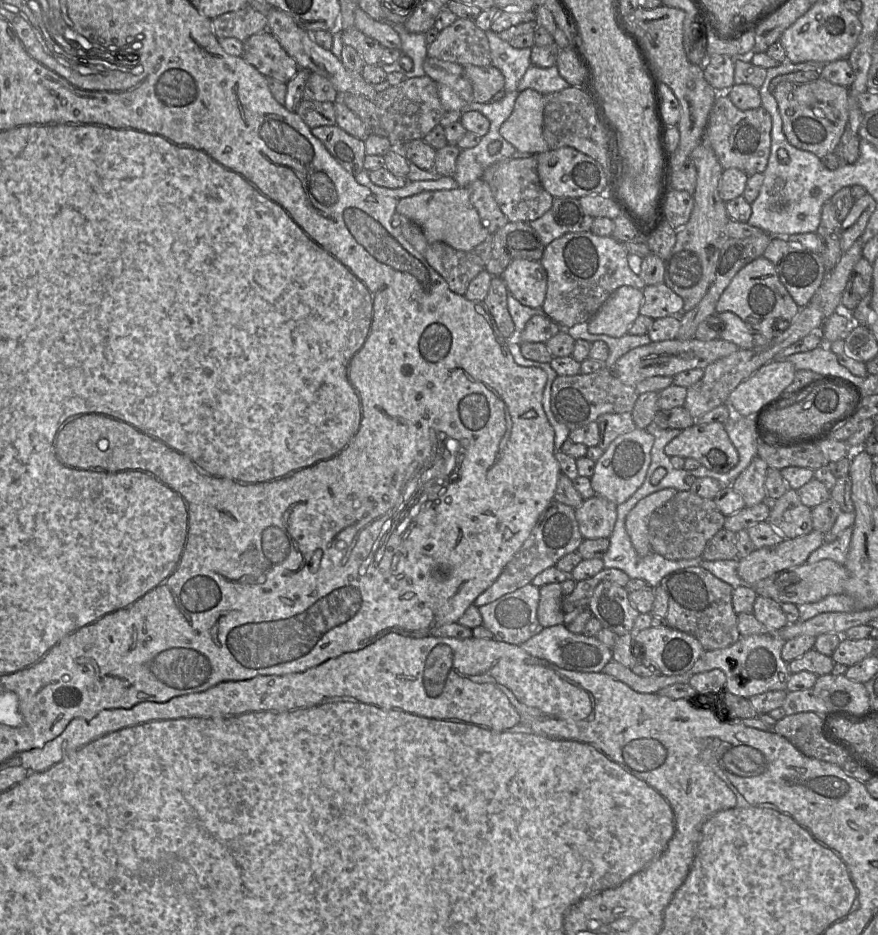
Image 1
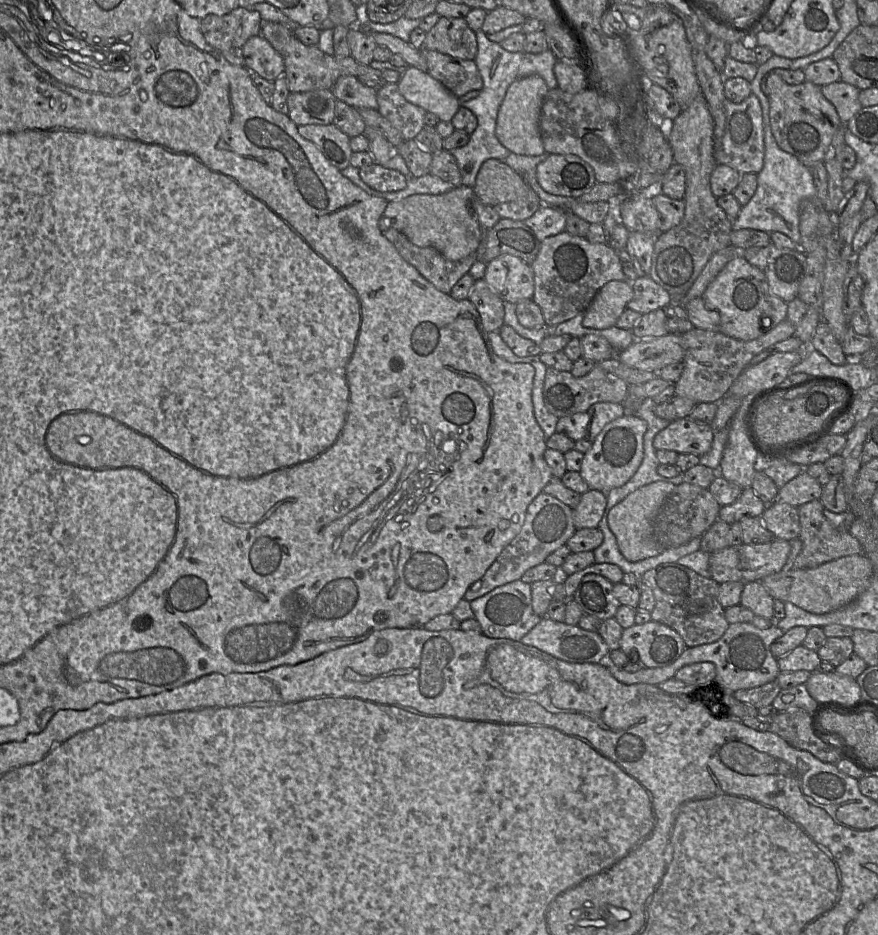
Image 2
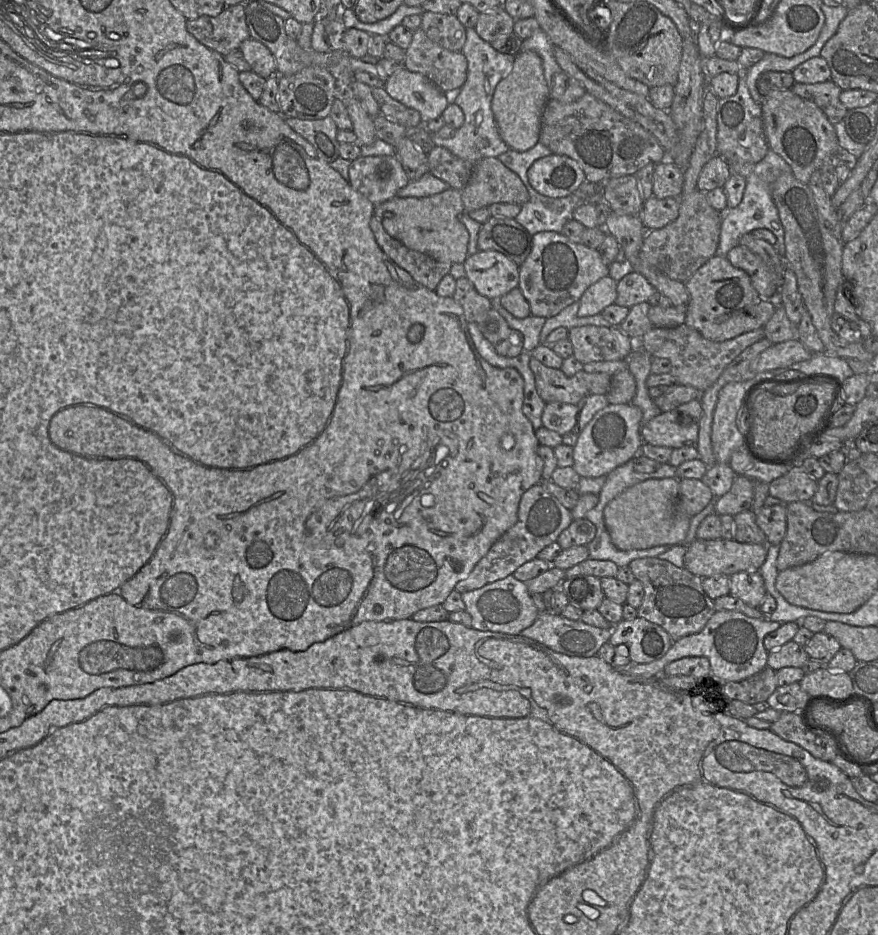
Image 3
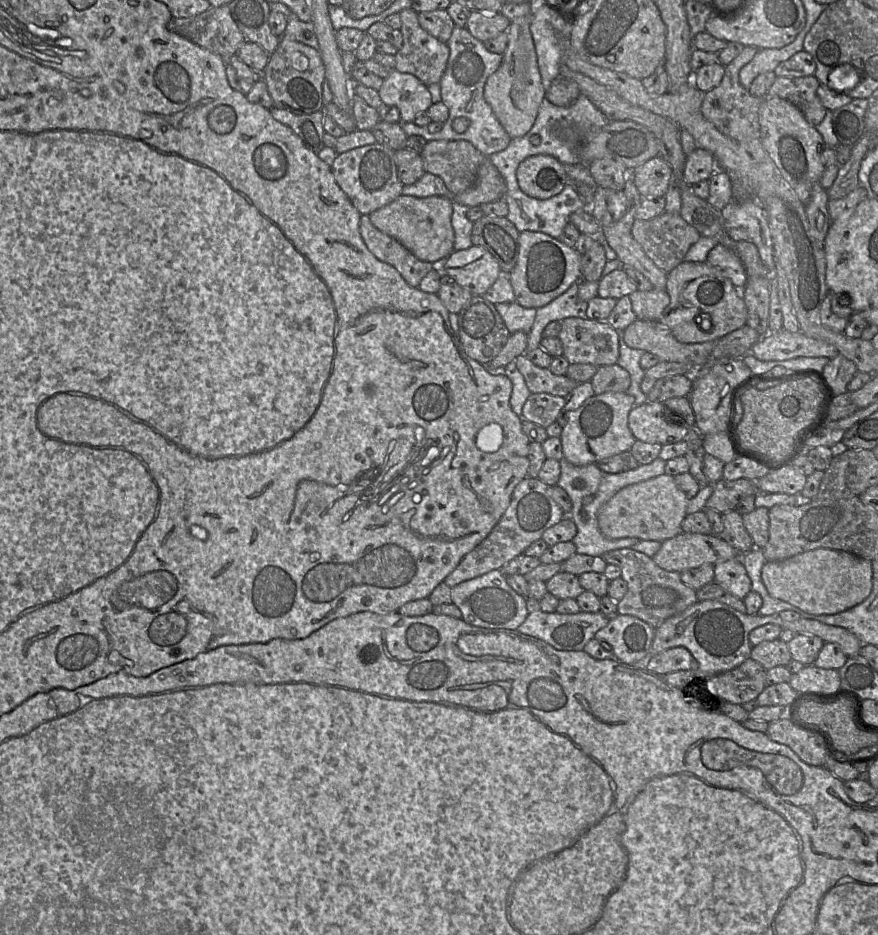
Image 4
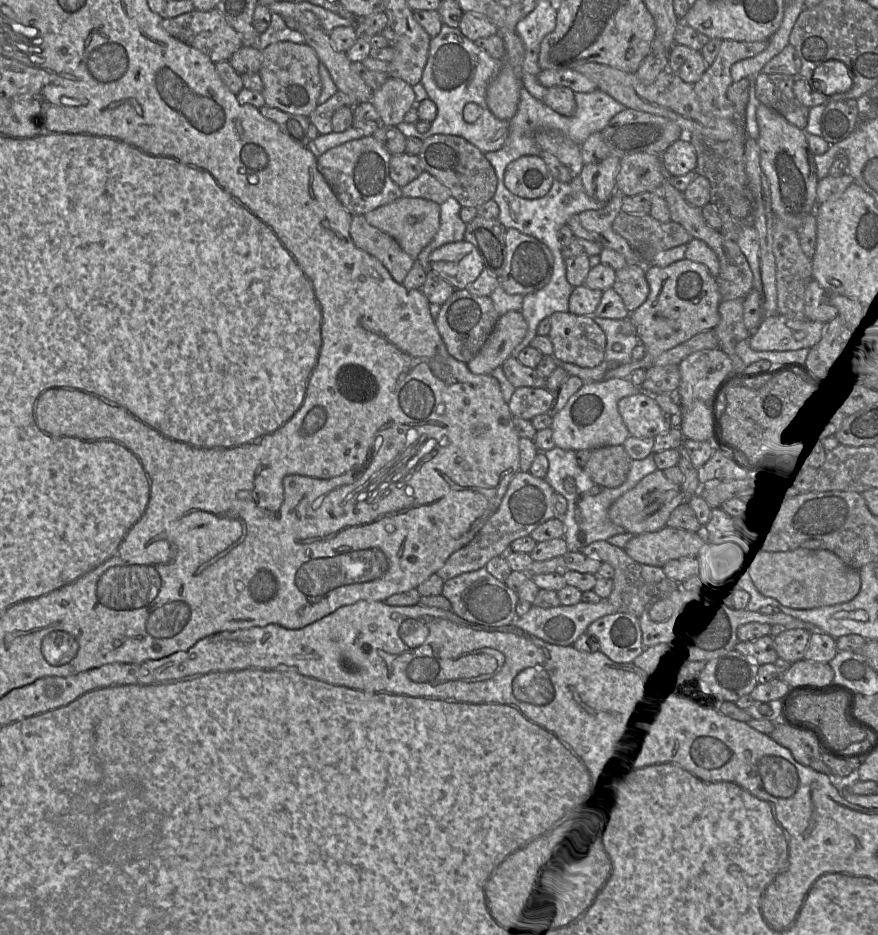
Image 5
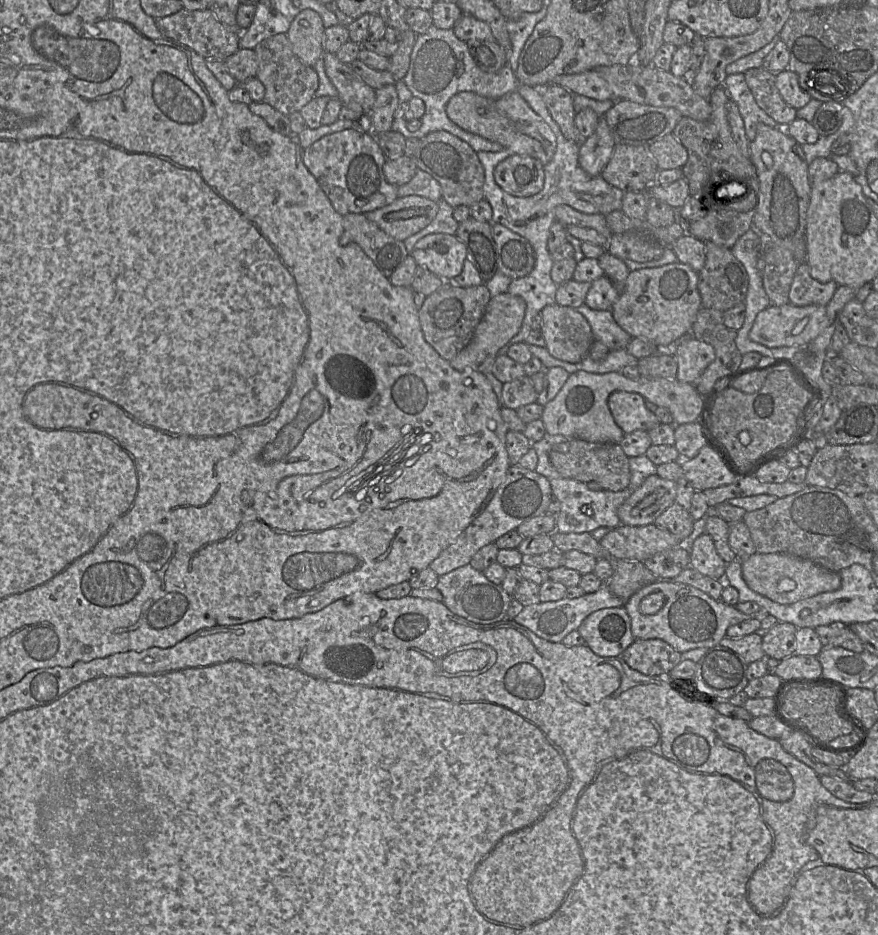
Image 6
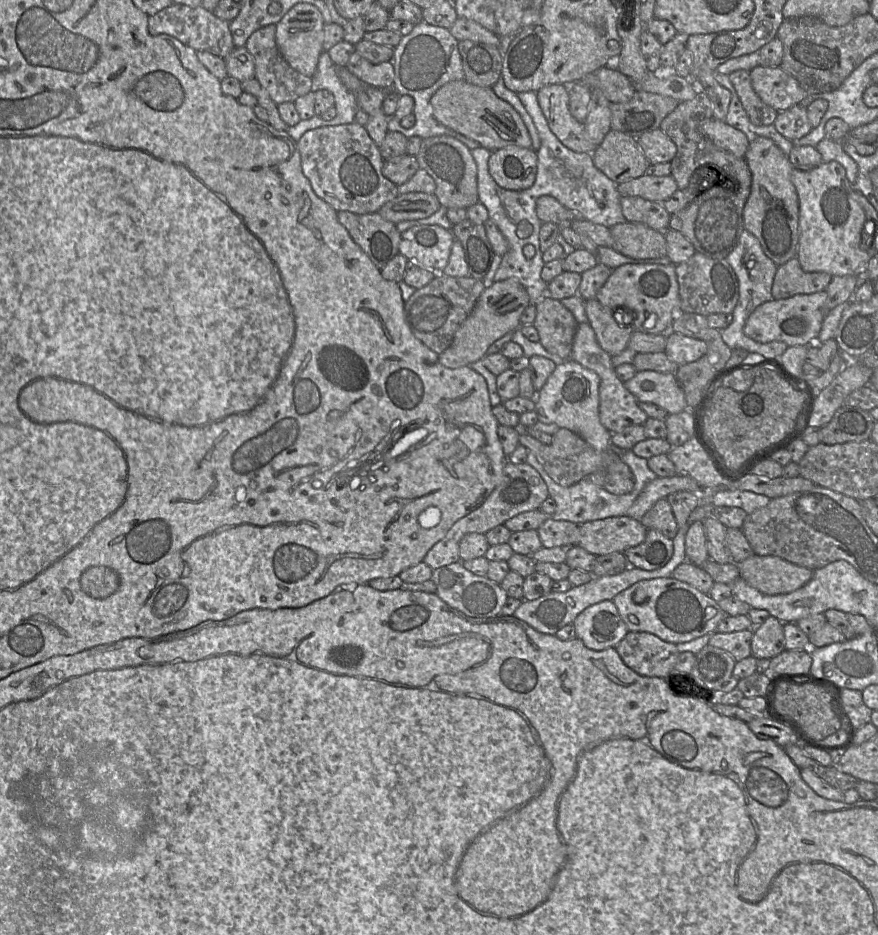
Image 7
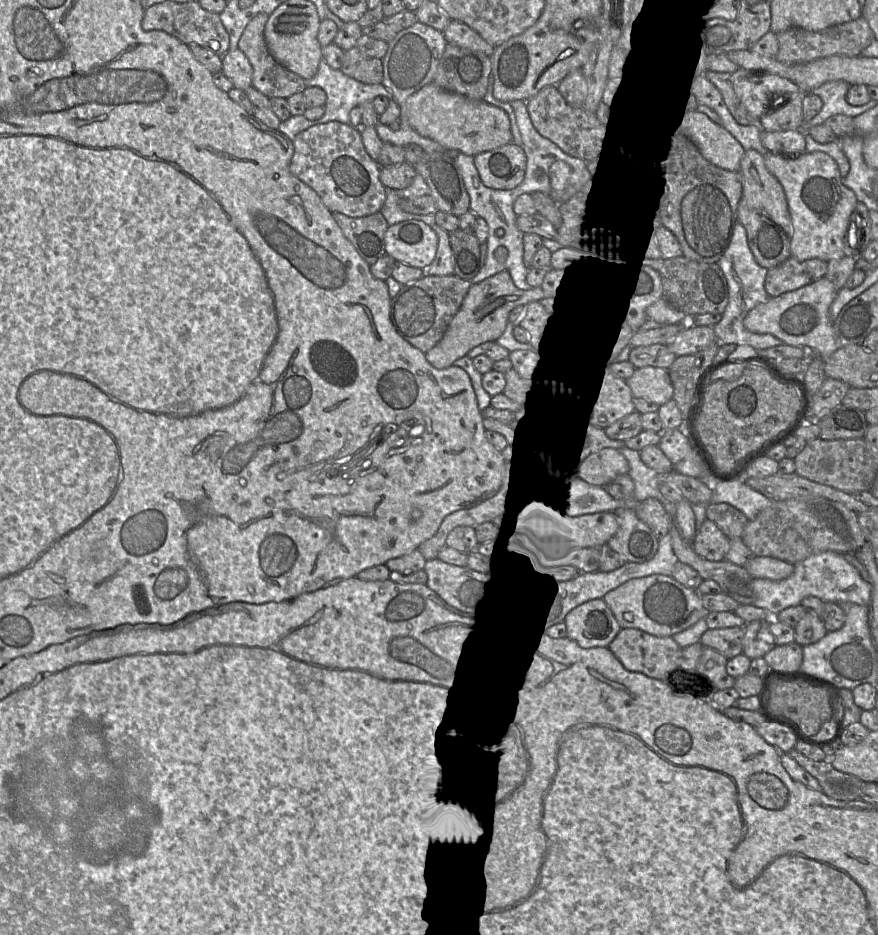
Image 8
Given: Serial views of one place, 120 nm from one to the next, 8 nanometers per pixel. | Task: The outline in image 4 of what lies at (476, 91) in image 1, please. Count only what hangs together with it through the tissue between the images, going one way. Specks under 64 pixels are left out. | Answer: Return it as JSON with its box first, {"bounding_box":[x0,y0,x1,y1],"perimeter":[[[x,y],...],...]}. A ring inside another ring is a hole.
{"bounding_box":[394,8,450,86],"perimeter":[[[411,8],[402,10],[399,12],[399,16],[401,19],[399,30],[403,37],[403,44],[395,54],[396,63],[394,69],[401,73],[414,75],[426,86],[439,84],[447,66],[450,54],[449,47],[420,26],[417,20],[417,12]]]}

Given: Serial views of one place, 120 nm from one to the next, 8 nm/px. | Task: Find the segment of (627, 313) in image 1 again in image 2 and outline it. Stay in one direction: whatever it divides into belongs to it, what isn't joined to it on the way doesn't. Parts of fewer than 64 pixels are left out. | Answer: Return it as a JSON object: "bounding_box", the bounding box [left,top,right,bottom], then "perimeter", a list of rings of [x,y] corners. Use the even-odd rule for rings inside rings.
{"bounding_box":[582,281,633,329],"perimeter":[[[610,281],[602,286],[583,313],[582,325],[592,329],[606,329],[616,325],[633,298],[633,289],[626,281]]]}

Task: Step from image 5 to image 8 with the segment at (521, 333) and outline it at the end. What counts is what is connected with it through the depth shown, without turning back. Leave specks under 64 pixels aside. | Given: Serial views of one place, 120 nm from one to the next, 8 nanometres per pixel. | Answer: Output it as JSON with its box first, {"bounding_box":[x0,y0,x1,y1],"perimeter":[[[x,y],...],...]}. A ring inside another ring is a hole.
{"bounding_box":[425,270,548,369],"perimeter":[[[503,270],[485,280],[472,283],[463,303],[449,323],[442,339],[432,349],[425,353],[429,363],[443,369],[468,354],[474,347],[487,342],[495,342],[505,331],[509,322],[510,312],[519,305],[527,305],[533,301],[542,301],[548,296],[540,287],[528,290],[519,289],[511,279],[507,270]]]}

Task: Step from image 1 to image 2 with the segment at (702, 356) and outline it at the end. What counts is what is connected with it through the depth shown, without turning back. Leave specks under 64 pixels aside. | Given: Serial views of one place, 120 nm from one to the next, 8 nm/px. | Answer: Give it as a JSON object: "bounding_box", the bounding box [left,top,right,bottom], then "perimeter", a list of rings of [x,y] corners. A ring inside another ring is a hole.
{"bounding_box":[616,334,684,373],"perimeter":[[[668,334],[660,338],[636,340],[616,356],[629,367],[657,373],[667,365],[681,363],[684,353],[680,335]]]}

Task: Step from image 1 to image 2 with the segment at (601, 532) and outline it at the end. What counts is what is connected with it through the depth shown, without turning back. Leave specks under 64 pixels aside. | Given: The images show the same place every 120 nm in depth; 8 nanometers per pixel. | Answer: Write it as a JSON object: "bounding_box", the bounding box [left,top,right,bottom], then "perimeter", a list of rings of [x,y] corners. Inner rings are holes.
{"bounding_box":[572,489,607,528],"perimeter":[[[590,489],[581,495],[579,504],[572,510],[576,528],[598,528],[607,505],[607,494]]]}

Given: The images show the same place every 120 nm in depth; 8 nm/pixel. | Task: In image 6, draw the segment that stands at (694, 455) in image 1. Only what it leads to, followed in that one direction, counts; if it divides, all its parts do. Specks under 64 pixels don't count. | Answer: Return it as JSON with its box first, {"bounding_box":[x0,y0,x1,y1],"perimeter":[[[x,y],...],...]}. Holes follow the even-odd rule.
{"bounding_box":[608,392,661,435],"perimeter":[[[613,392],[608,398],[610,412],[624,435],[643,430],[649,431],[661,424],[646,407],[646,400],[637,393]]]}

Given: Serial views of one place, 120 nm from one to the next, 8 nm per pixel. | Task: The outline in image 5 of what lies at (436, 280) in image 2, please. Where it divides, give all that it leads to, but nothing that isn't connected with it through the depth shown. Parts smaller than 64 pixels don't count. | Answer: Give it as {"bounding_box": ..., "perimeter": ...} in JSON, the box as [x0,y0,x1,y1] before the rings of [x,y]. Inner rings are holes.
{"bounding_box":[350,215,416,284],"perimeter":[[[364,215],[352,216],[350,235],[358,248],[377,258],[392,278],[402,284],[416,260],[391,236],[370,225]]]}

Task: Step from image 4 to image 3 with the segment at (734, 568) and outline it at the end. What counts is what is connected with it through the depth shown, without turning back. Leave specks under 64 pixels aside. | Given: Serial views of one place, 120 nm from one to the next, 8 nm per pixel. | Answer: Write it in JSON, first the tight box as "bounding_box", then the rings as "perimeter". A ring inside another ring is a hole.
{"bounding_box":[728,571,767,608],"perimeter":[[[742,571],[728,577],[730,595],[739,598],[748,606],[759,608],[767,594],[764,581],[760,573]]]}

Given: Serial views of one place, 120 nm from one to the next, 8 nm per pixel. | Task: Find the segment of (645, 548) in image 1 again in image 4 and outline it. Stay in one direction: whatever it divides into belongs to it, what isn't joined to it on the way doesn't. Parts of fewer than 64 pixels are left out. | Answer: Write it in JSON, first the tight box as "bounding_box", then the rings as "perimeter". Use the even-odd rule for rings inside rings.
{"bounding_box":[598,474,688,541],"perimeter":[[[663,474],[623,488],[606,502],[598,513],[598,526],[609,539],[637,538],[659,541],[682,533],[681,524],[687,515],[688,498],[676,485],[674,477]]]}

